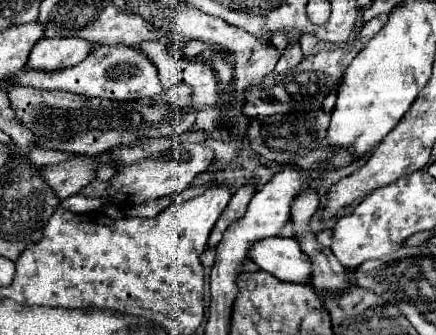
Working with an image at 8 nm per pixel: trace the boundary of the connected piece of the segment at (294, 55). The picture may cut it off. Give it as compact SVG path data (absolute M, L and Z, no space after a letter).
M294 44L292 48L288 46L286 52L282 54L280 62L276 64L276 70L274 70L274 72L284 72L286 68L294 68L300 60L302 60L302 50L300 50L300 46L298 46L298 44Z

